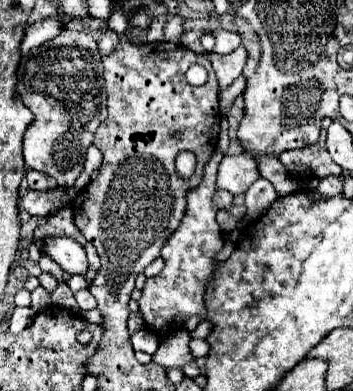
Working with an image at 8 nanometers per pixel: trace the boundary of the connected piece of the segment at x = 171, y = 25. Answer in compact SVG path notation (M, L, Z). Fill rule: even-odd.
M179 16L171 18L165 26L165 40L167 42L179 42L179 36L181 36L181 30L183 30L183 20Z

